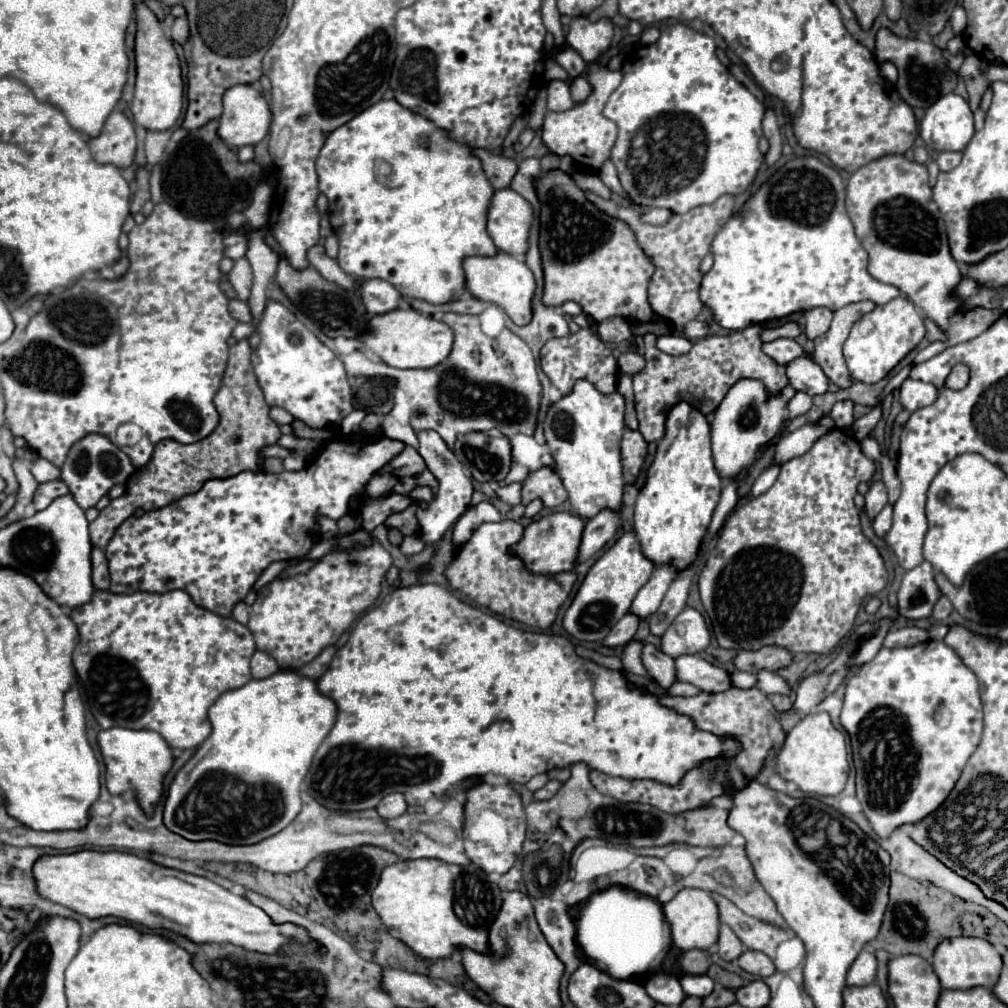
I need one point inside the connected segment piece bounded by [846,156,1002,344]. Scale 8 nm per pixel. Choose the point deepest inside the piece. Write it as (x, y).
(890, 203)

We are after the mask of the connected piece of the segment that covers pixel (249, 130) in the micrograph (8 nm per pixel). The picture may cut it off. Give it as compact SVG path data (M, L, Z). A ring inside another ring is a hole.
M232 86L222 98L224 112L220 116L218 136L228 146L258 144L270 128L270 106L268 100L252 86Z

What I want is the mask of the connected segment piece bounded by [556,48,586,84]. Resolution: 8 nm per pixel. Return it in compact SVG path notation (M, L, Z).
M562 50L560 54L556 54L556 62L568 72L568 84L572 84L574 78L582 76L582 72L586 70L586 62L580 58L580 54L576 54L574 50Z

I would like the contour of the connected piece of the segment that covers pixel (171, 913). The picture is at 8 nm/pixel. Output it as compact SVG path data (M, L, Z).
M80 850L72 854L44 854L34 862L32 876L40 896L88 918L118 916L146 928L174 930L198 944L232 942L266 954L274 954L290 938L308 942L304 928L272 924L244 896L236 896L208 878L172 870L128 852Z

